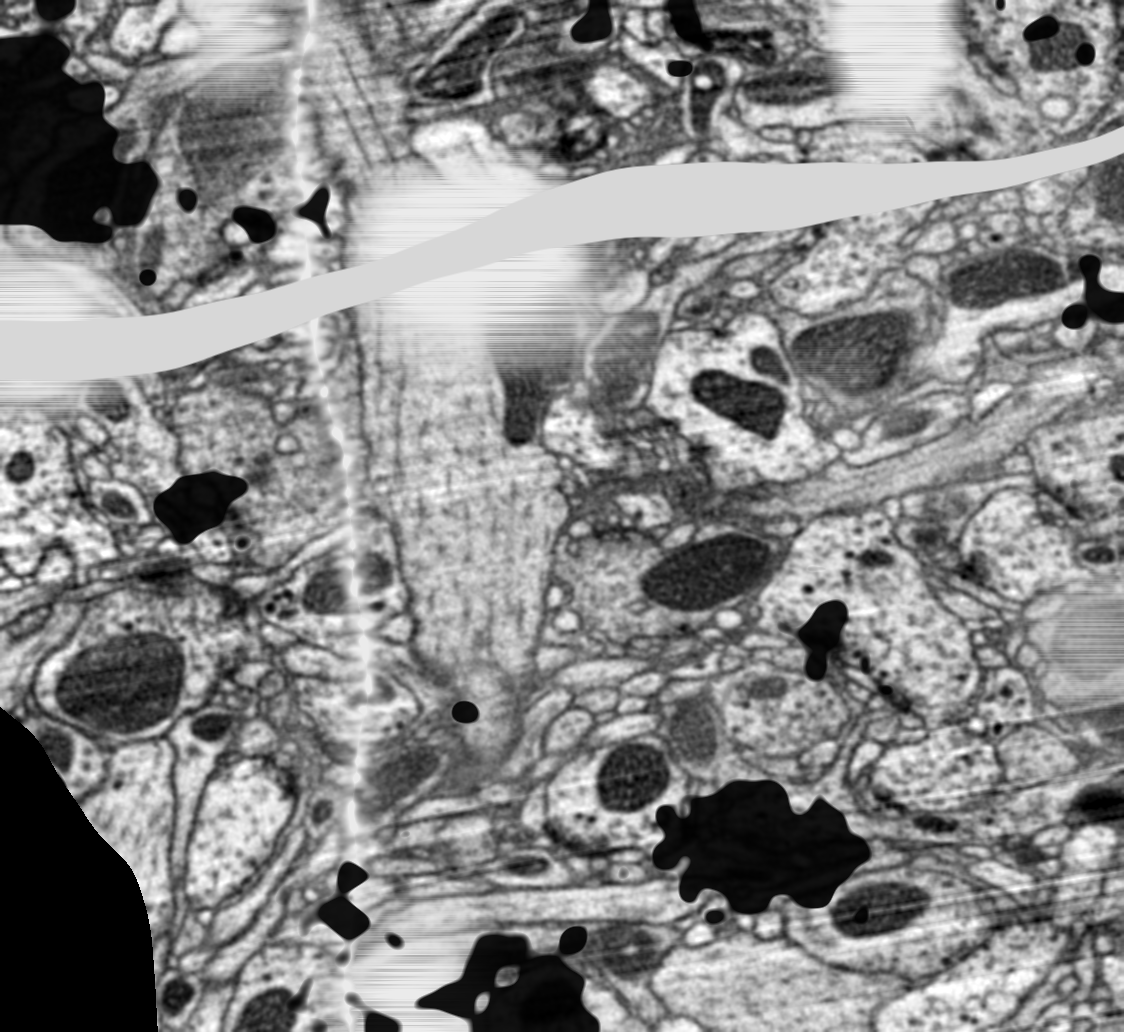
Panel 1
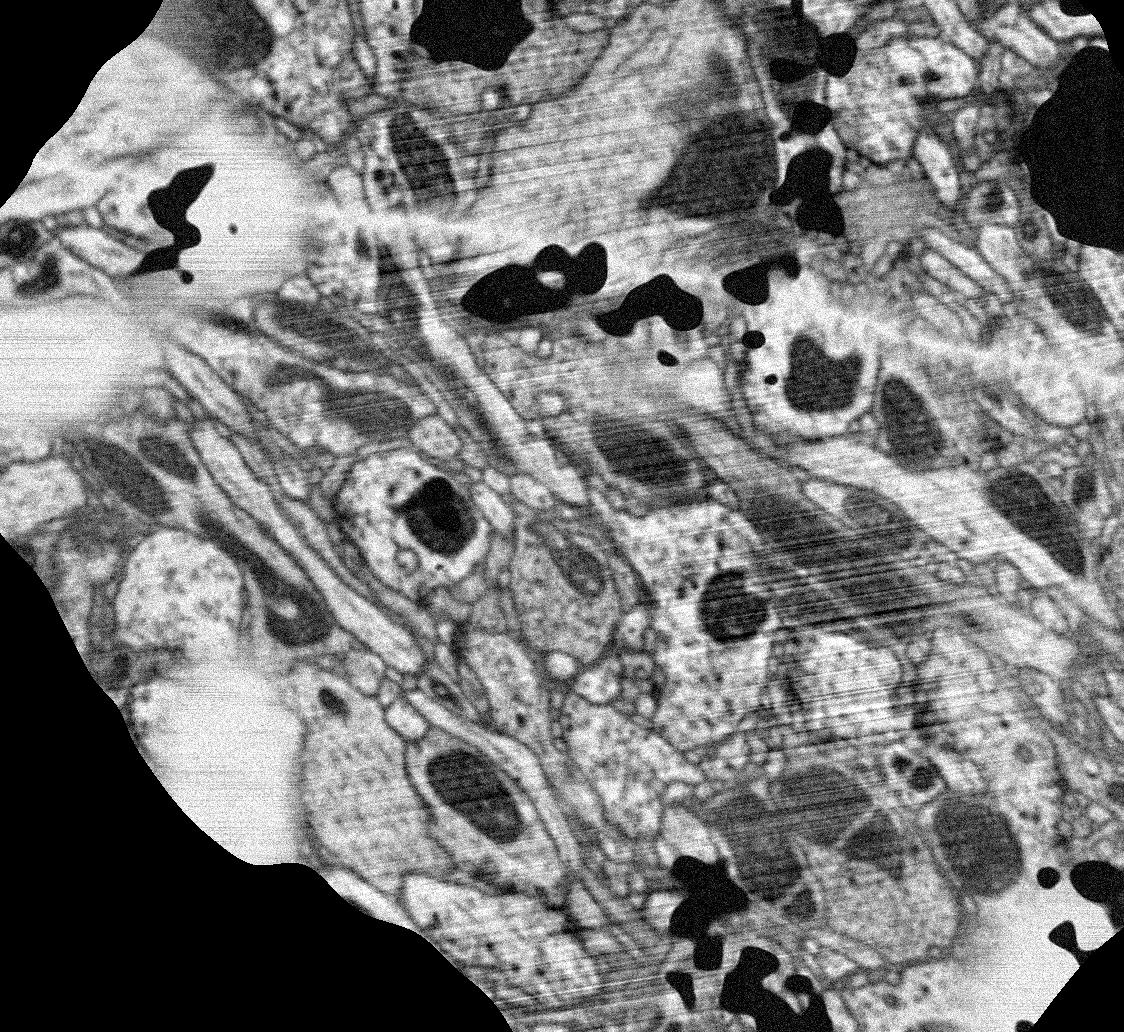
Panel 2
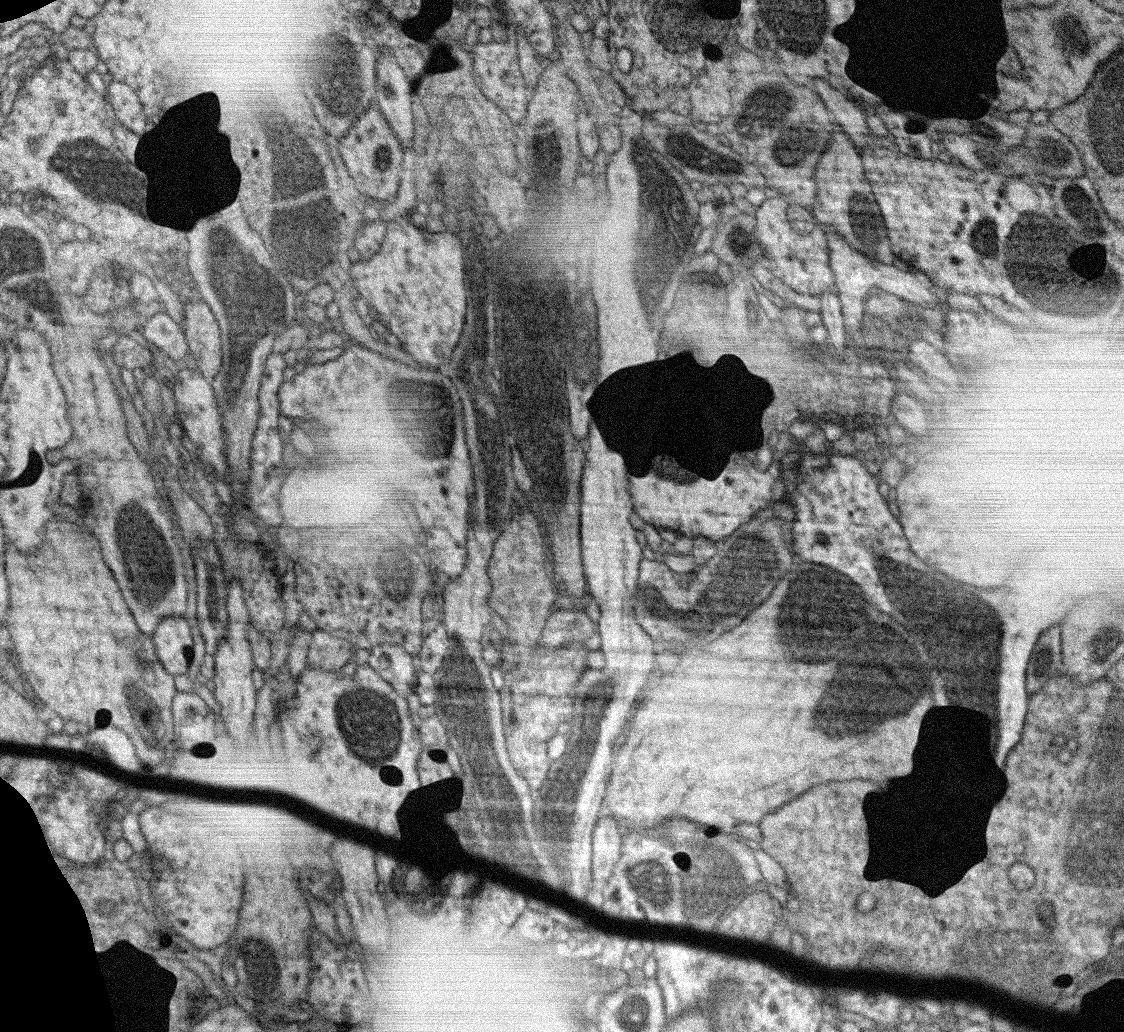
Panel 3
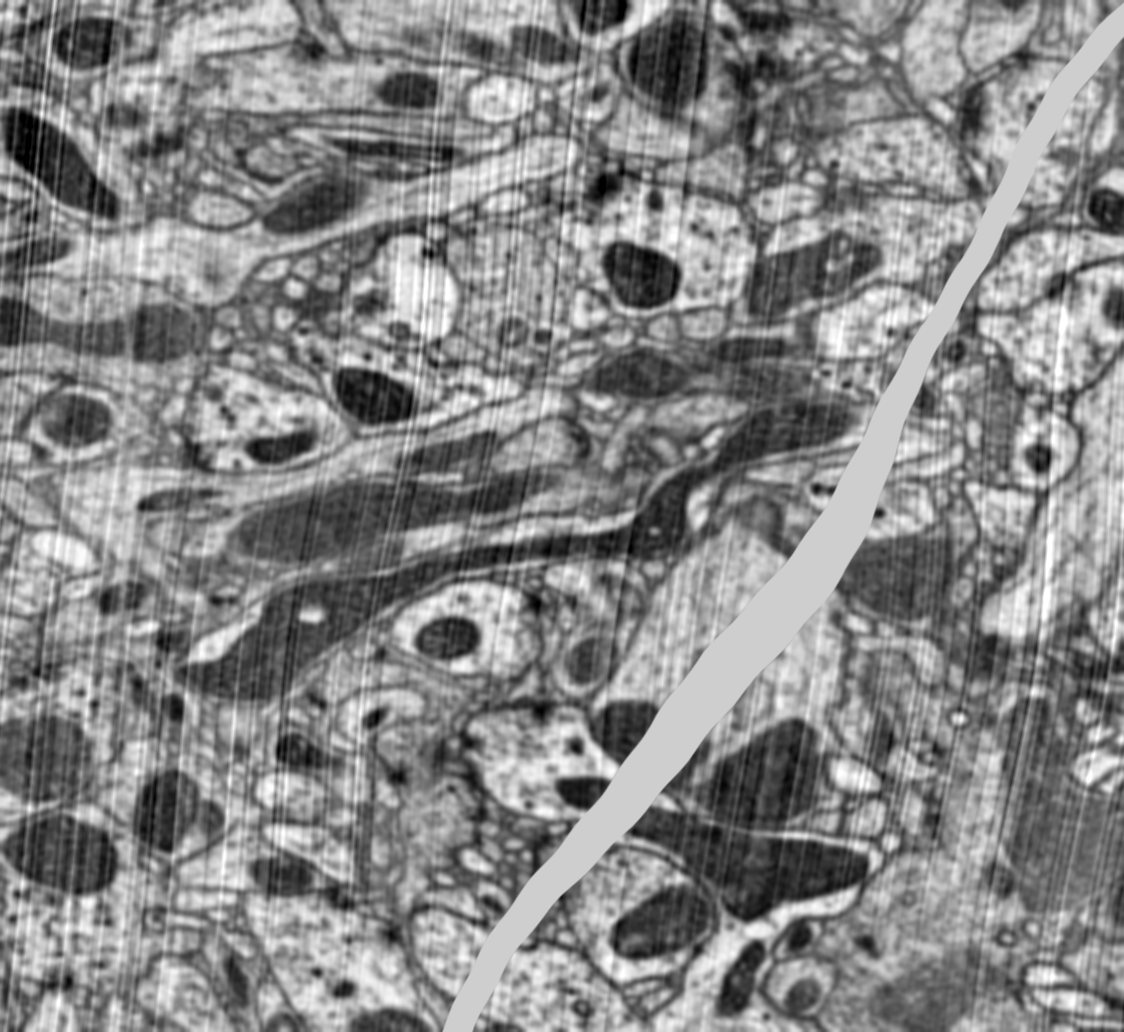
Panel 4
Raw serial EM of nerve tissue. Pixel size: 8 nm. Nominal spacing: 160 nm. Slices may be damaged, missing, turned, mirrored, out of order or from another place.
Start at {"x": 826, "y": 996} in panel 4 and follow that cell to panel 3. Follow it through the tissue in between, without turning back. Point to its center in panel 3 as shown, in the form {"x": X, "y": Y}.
{"x": 1096, "y": 637}

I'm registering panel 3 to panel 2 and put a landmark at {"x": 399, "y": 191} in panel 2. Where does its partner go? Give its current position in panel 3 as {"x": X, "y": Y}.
{"x": 638, "y": 912}

